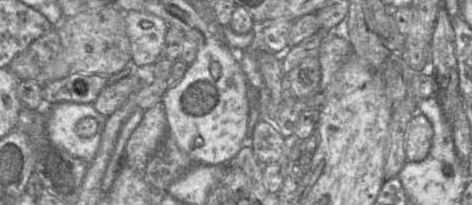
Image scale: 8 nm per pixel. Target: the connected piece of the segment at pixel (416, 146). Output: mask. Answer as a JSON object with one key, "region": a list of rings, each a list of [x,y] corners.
{"region":[[[416,113],[406,129],[405,155],[407,161],[424,160],[430,151],[433,135],[433,128],[427,117]]]}

